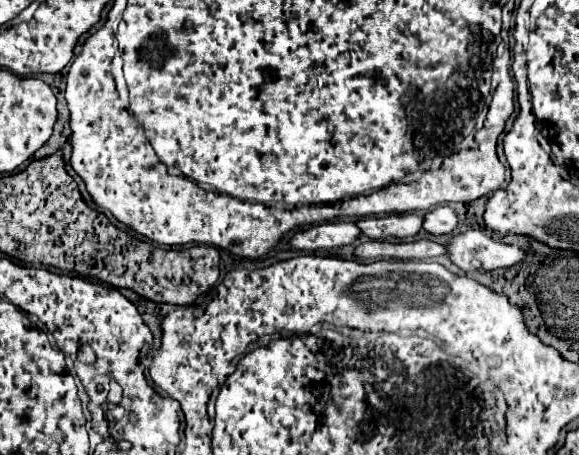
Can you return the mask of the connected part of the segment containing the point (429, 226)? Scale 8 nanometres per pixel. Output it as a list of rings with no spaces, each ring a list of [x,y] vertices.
[[[439,206],[423,216],[423,230],[429,234],[449,234],[457,226],[457,216],[449,206]]]

